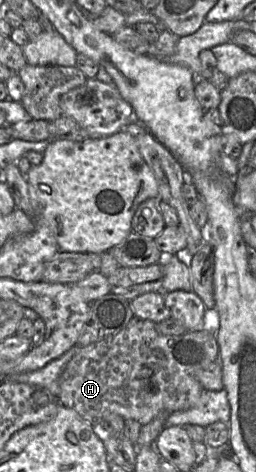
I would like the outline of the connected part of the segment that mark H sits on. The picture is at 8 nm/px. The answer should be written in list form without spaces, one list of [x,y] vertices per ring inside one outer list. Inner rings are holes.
[[[133,317],[120,332],[79,349],[61,375],[58,402],[74,410],[93,426],[99,424],[105,414],[110,413],[118,414],[124,419],[134,419],[143,426],[160,413],[170,414],[194,406],[204,390],[197,379],[197,372],[218,361],[218,353],[219,346],[213,331],[163,335],[157,331],[152,321]]]

